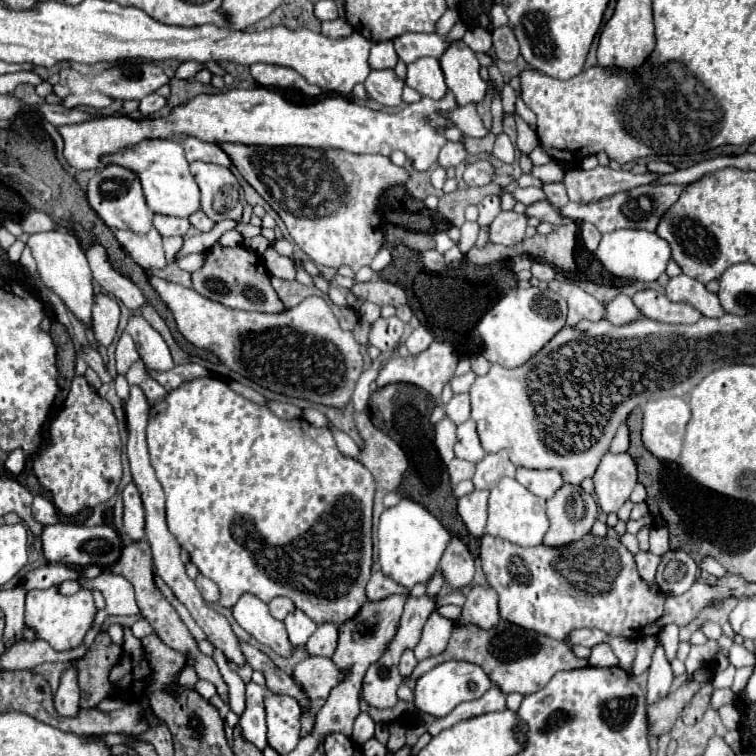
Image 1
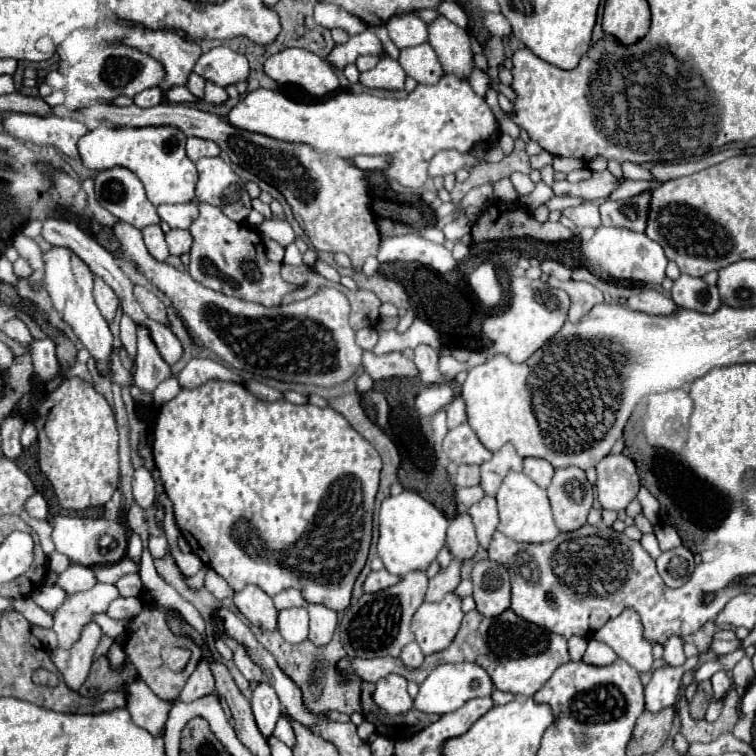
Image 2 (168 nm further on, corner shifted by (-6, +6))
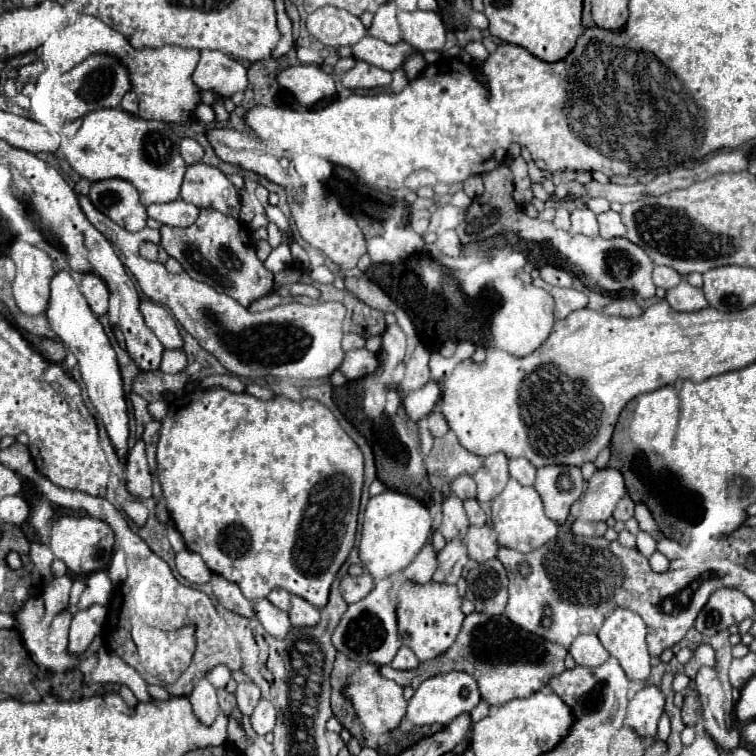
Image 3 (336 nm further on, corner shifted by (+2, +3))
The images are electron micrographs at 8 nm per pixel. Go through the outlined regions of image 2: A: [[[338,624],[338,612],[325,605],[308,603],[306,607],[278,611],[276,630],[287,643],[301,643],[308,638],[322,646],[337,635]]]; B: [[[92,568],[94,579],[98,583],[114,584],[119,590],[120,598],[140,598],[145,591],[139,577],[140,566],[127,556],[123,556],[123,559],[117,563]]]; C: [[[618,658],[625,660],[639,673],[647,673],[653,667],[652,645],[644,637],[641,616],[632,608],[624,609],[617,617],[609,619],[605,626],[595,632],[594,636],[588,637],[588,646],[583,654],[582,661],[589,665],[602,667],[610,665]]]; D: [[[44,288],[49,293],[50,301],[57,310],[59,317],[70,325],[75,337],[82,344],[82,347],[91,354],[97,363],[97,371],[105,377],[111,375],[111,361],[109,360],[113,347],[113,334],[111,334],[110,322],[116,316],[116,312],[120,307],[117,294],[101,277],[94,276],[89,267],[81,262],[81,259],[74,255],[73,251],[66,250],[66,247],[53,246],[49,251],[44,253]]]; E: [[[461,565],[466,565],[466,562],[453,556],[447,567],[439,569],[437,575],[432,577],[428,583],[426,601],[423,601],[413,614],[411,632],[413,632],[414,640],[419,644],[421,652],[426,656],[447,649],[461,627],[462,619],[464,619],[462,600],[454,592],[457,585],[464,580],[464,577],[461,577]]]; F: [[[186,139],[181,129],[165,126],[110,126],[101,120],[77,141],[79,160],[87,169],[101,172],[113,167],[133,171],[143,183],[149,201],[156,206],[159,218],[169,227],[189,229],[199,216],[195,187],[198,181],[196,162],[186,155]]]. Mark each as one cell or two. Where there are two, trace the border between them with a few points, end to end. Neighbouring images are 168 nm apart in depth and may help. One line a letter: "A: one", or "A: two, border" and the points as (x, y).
A: two, border (306, 607), (308, 622), (308, 637)
B: two, border (138, 574), (136, 572), (129, 572), (113, 583)
C: two, border (593, 637), (604, 642), (618, 657)
D: two, border (94, 276), (92, 289), (94, 303), (100, 314), (109, 322)
E: two, border (453, 592), (447, 592), (439, 600), (426, 600)
F: two, border (194, 200), (180, 203), (162, 203), (156, 206)

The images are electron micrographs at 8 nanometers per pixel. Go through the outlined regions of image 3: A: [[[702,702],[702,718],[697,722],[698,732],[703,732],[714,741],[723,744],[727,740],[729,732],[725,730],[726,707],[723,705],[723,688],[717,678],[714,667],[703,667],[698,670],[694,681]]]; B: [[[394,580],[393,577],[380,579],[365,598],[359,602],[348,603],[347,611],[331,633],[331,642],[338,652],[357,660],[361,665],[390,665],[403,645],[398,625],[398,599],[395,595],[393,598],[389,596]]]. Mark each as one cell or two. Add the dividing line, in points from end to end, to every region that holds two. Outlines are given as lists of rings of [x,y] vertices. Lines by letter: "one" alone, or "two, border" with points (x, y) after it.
A: one
B: one

